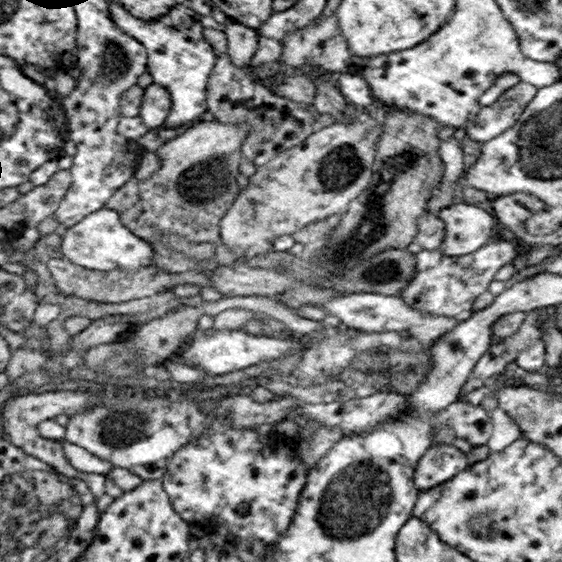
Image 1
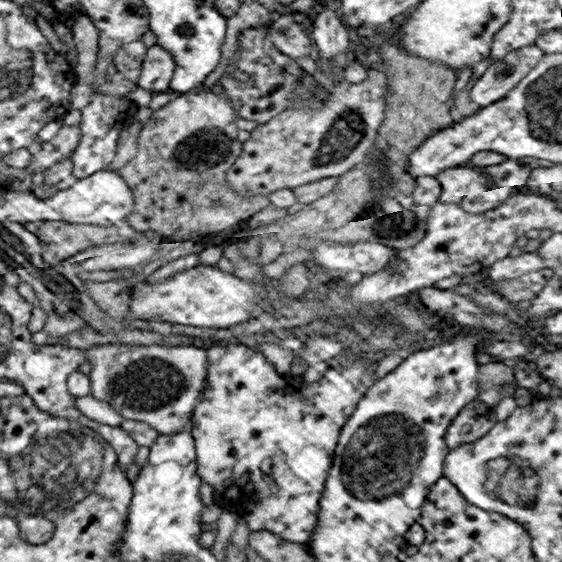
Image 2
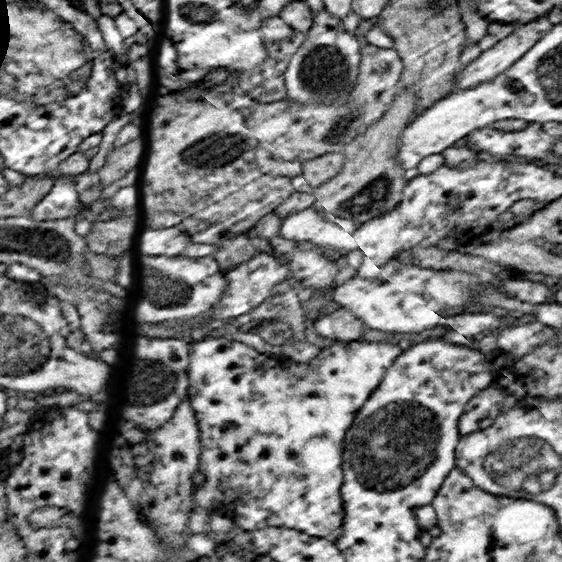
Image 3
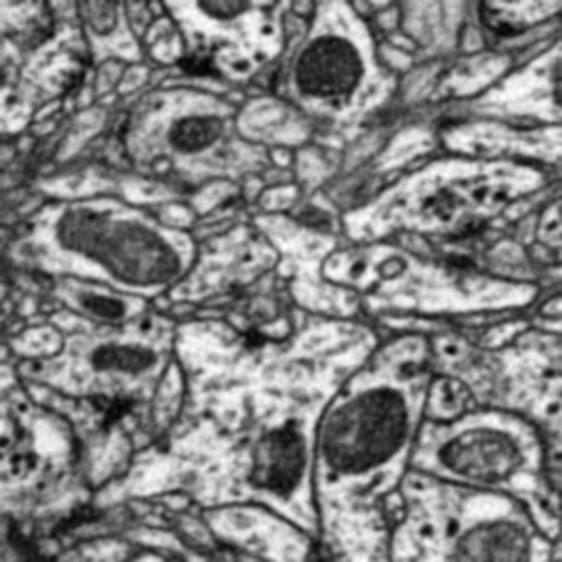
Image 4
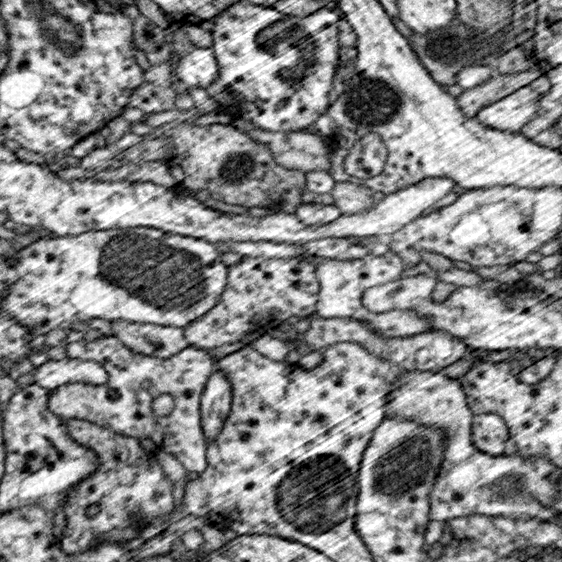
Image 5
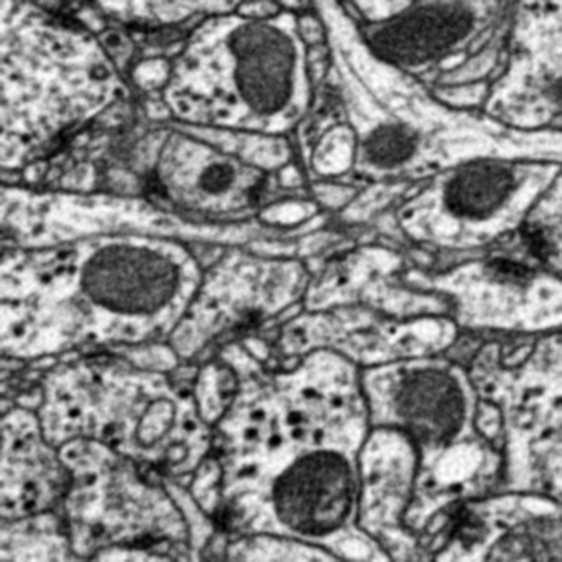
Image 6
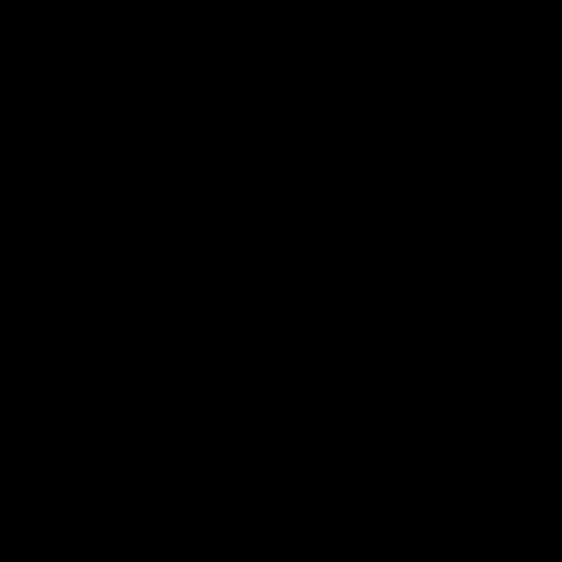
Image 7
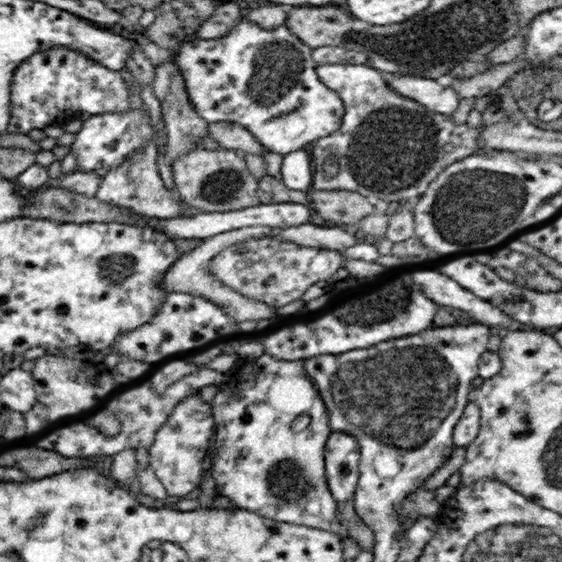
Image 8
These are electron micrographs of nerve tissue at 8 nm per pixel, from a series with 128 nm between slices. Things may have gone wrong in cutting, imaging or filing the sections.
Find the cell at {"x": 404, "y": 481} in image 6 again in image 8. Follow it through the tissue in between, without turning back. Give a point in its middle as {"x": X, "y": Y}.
{"x": 343, "y": 458}

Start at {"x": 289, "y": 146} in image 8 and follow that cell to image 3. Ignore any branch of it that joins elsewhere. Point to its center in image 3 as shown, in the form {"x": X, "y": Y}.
{"x": 213, "y": 32}

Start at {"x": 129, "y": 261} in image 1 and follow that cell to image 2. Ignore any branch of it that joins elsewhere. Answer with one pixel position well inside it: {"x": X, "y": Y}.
{"x": 103, "y": 199}

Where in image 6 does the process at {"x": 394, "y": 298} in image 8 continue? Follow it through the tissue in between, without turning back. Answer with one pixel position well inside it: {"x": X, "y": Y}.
{"x": 369, "y": 338}

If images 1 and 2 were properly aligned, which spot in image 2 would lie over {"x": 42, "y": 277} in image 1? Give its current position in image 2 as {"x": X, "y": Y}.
{"x": 44, "y": 235}

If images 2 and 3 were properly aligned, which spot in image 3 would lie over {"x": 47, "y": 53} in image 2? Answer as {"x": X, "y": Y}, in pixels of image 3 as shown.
{"x": 97, "y": 58}

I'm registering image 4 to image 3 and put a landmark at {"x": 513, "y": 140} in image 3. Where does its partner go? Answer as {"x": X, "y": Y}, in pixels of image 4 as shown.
{"x": 511, "y": 145}

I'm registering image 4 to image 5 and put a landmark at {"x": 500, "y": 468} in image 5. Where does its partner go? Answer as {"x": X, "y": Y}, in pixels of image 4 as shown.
{"x": 461, "y": 433}

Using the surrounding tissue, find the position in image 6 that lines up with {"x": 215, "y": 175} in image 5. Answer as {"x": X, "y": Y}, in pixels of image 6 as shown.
{"x": 188, "y": 183}

